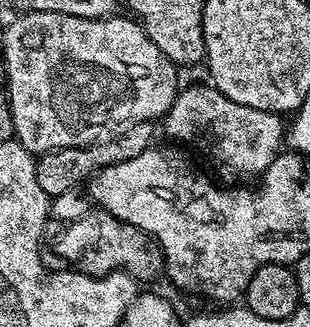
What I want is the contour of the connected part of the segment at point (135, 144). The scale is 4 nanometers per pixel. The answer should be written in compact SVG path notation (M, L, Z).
M142 122L133 124L125 133L116 134L113 138L105 138L95 143L94 146L50 150L47 154L40 154L35 163L37 180L40 181L41 188L45 188L48 196L54 196L66 190L74 190L106 166L125 164L125 160L133 160L133 156L141 156L141 152L152 149L154 142L151 141L155 138L154 129L156 130L156 127L152 123Z

